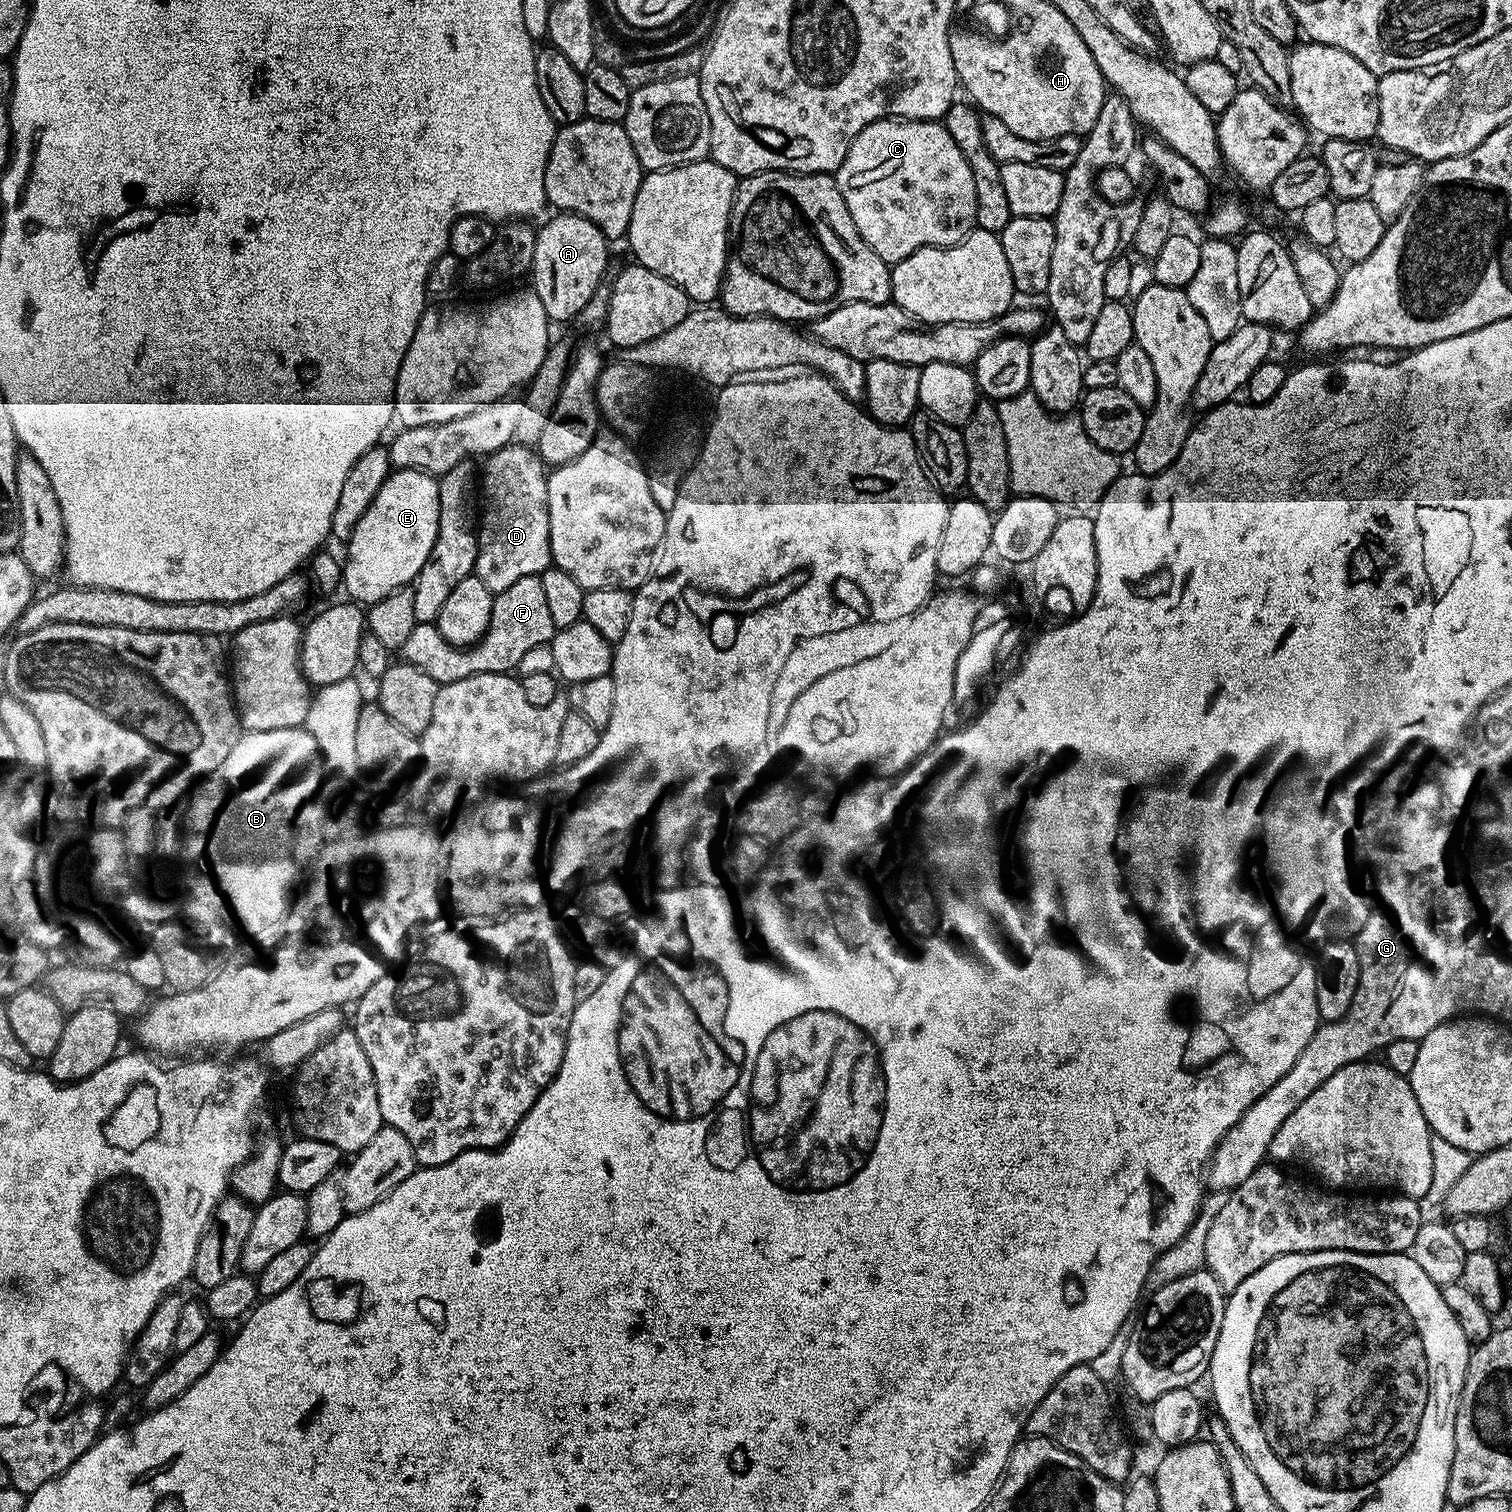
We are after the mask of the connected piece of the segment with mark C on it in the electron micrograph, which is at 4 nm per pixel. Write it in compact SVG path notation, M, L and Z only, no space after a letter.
M885 118L868 124L852 139L848 146L846 158L841 162L835 173L836 185L846 202L846 210L850 210L850 218L854 218L854 226L858 226L858 234L882 258L885 264L895 266L900 260L904 260L910 254L914 254L920 248L948 248L951 244L958 244L969 232L976 222L976 199L974 198L974 174L970 174L970 162L962 154L958 142L950 138L950 134L944 129L943 123L935 120L902 120L899 118Z

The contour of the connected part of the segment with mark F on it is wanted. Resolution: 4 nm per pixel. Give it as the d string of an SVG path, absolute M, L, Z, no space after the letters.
M527 576L518 578L518 582L514 582L514 586L495 593L490 614L490 626L477 644L471 646L451 644L446 642L446 638L442 638L435 623L416 623L414 631L410 633L410 638L406 638L406 642L398 649L398 652L399 655L404 655L401 656L403 663L413 664L426 670L426 674L430 674L430 678L434 678L434 682L438 682L440 685L449 684L450 682L462 682L462 678L470 678L474 674L490 674L491 672L503 674L510 670L512 672L518 668L520 661L530 650L540 645L547 645L557 631L554 621L550 618L550 609L546 607L546 597L542 591L540 577Z

